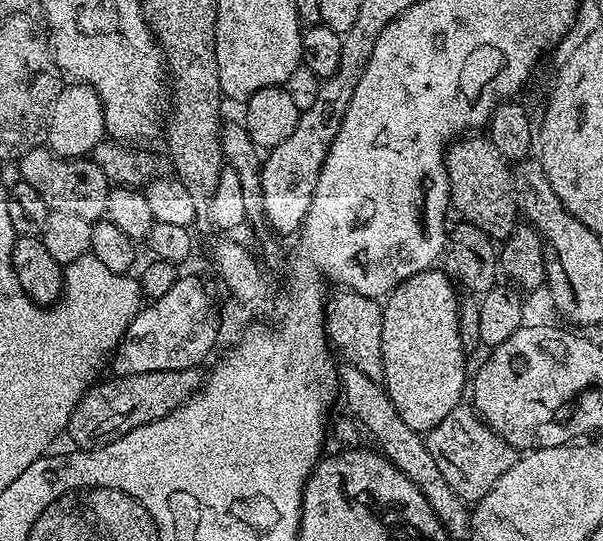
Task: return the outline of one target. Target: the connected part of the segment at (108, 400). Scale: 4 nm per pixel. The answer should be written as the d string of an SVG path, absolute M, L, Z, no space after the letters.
M187 368L129 376L113 375L111 379L101 379L93 384L70 414L66 436L76 443L73 445L77 449L105 448L110 442L130 434L130 430L138 430L138 426L166 418L166 414L178 410L178 406L200 391L202 372L200 368Z

